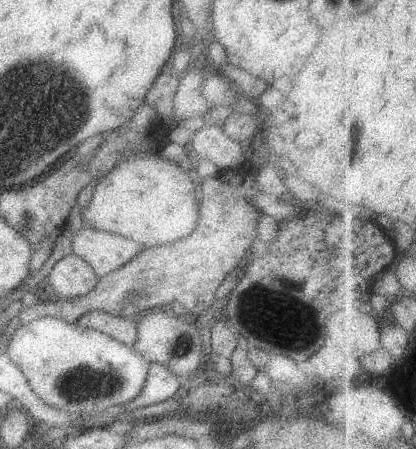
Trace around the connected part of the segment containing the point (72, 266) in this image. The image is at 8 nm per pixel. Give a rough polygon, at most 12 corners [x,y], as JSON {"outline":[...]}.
{"outline":[[73,253],[54,263],[44,285],[53,297],[83,296],[99,282]]}

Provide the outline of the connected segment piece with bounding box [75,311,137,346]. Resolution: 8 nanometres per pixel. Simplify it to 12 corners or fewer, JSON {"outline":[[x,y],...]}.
{"outline":[[87,312],[75,324],[129,346],[137,338],[134,320]]}

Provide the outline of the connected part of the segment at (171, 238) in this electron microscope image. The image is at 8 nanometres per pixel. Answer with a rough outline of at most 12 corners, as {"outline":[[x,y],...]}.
{"outline":[[155,152],[115,163],[83,226],[137,246],[187,236],[197,180]]}

